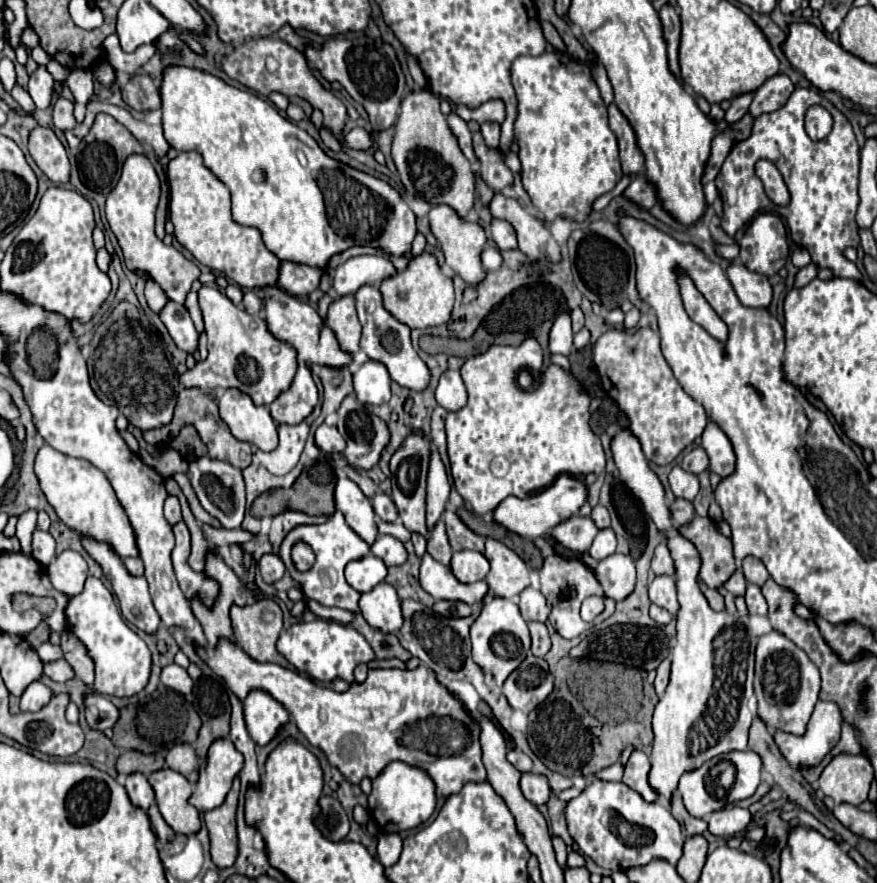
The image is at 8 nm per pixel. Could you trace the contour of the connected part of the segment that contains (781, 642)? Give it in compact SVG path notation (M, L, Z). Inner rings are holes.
M770 631L760 637L756 647L756 677L754 693L758 699L756 713L758 717L772 727L774 731L786 731L792 735L804 735L806 723L814 711L820 691L820 673L818 667L808 659L808 655L790 639L778 631Z

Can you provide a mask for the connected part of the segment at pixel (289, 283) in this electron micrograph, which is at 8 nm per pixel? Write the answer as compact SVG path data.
M282 261L280 263L280 277L278 285L286 289L288 293L296 297L306 297L310 295L320 283L320 269L292 263L292 261Z

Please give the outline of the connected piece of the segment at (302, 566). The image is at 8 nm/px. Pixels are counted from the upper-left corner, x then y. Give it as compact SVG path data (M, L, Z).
M294 543L292 561L298 567L298 571L308 571L314 565L314 551L310 551L306 543Z

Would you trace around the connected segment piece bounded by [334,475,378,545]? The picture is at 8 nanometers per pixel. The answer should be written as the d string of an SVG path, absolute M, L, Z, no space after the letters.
M338 477L336 483L336 509L340 509L346 517L346 523L368 543L372 545L378 539L378 527L376 527L376 515L372 509L370 499L360 491L360 487L350 481L348 477Z

